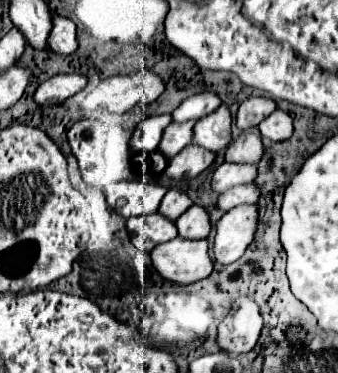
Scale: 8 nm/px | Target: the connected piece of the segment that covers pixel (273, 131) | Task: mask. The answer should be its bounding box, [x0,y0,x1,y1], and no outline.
[258,109,294,143]

